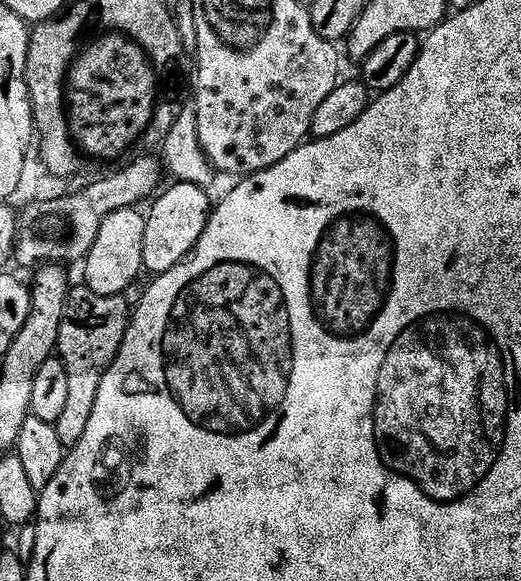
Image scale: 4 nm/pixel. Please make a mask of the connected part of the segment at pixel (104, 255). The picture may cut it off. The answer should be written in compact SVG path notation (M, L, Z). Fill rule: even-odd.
M137 208L114 210L103 218L99 234L90 246L83 261L85 267L84 283L95 294L120 296L128 293L128 288L143 272L143 234L145 233L145 216Z

